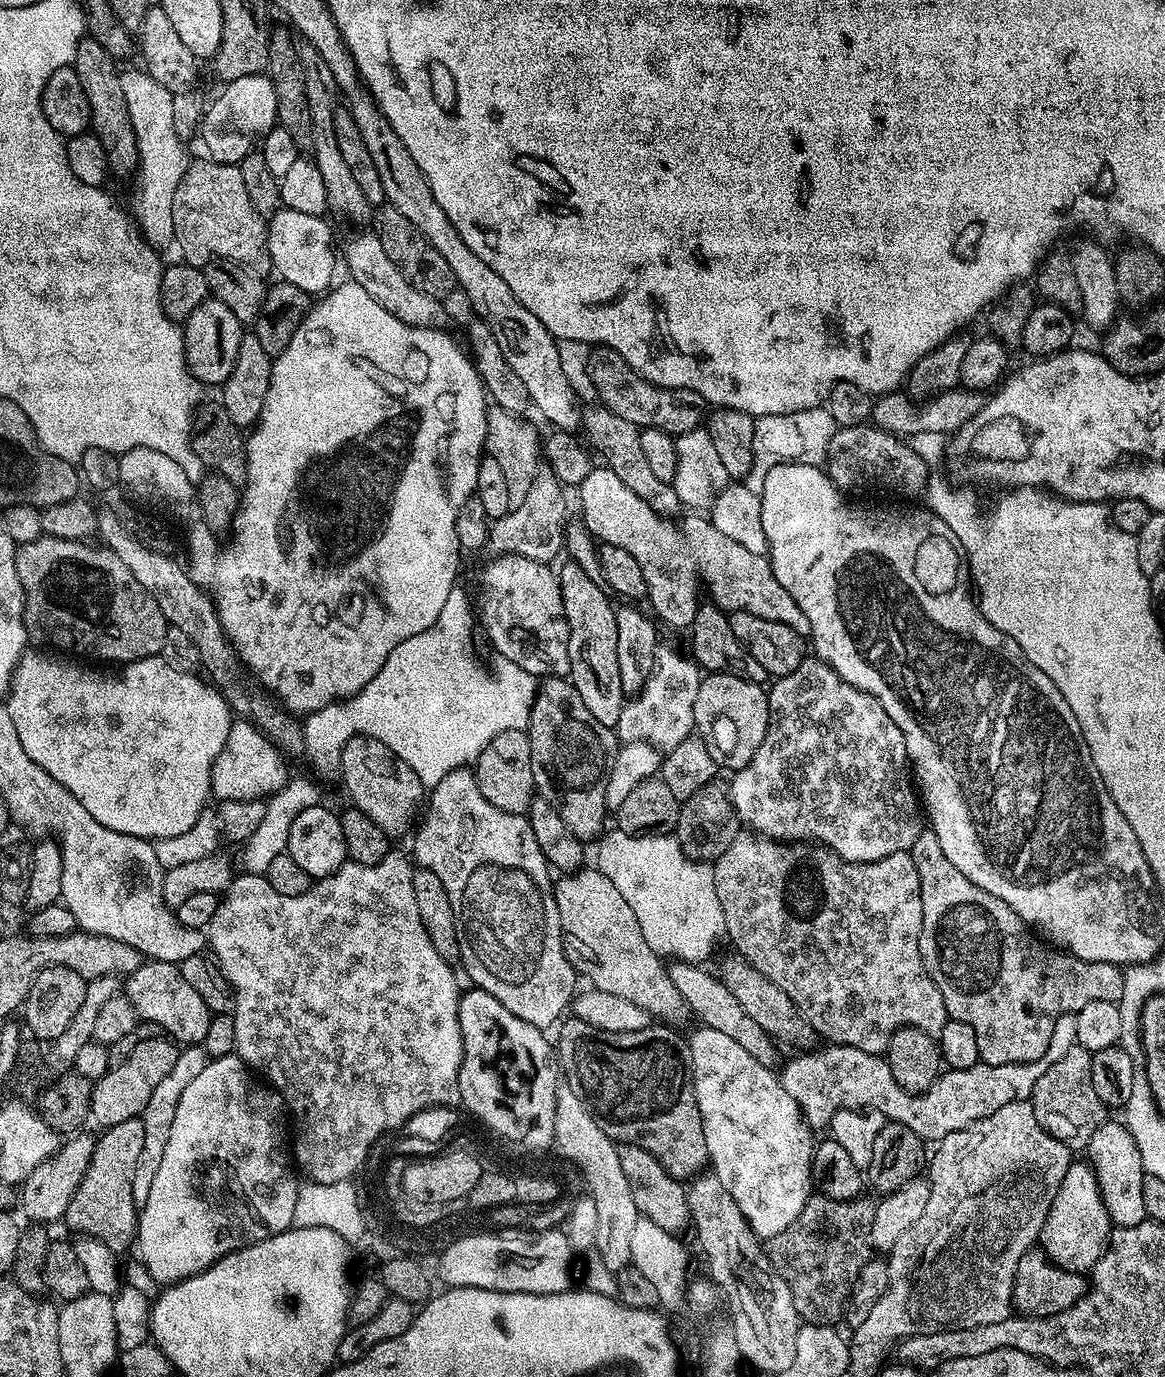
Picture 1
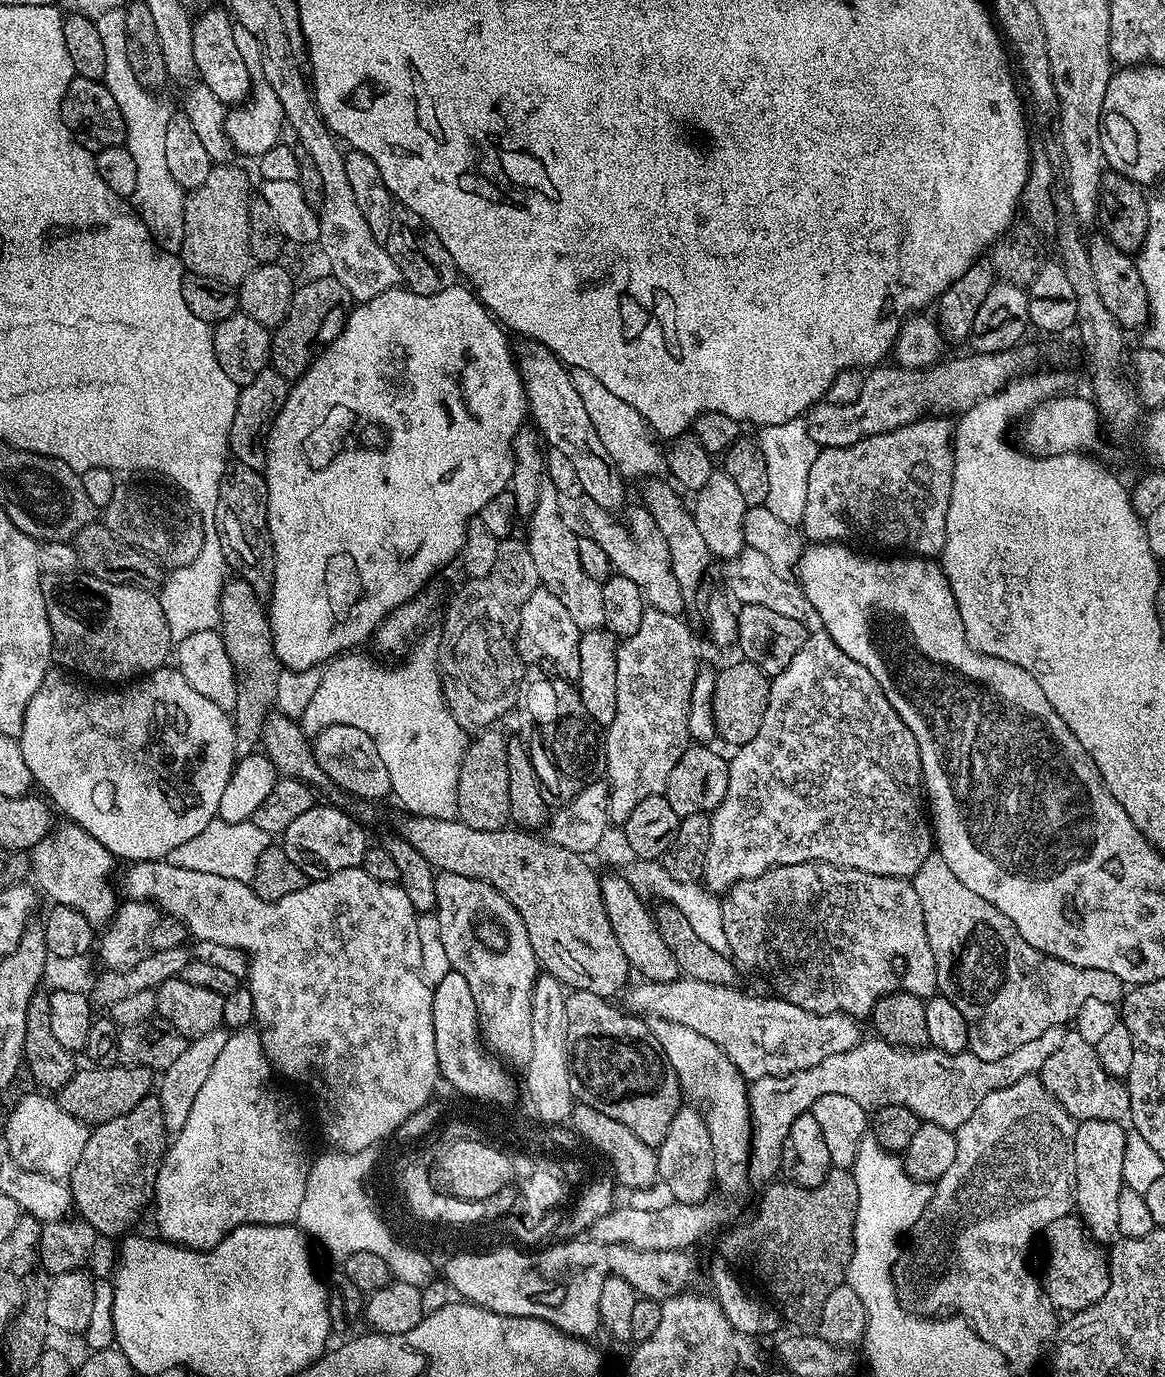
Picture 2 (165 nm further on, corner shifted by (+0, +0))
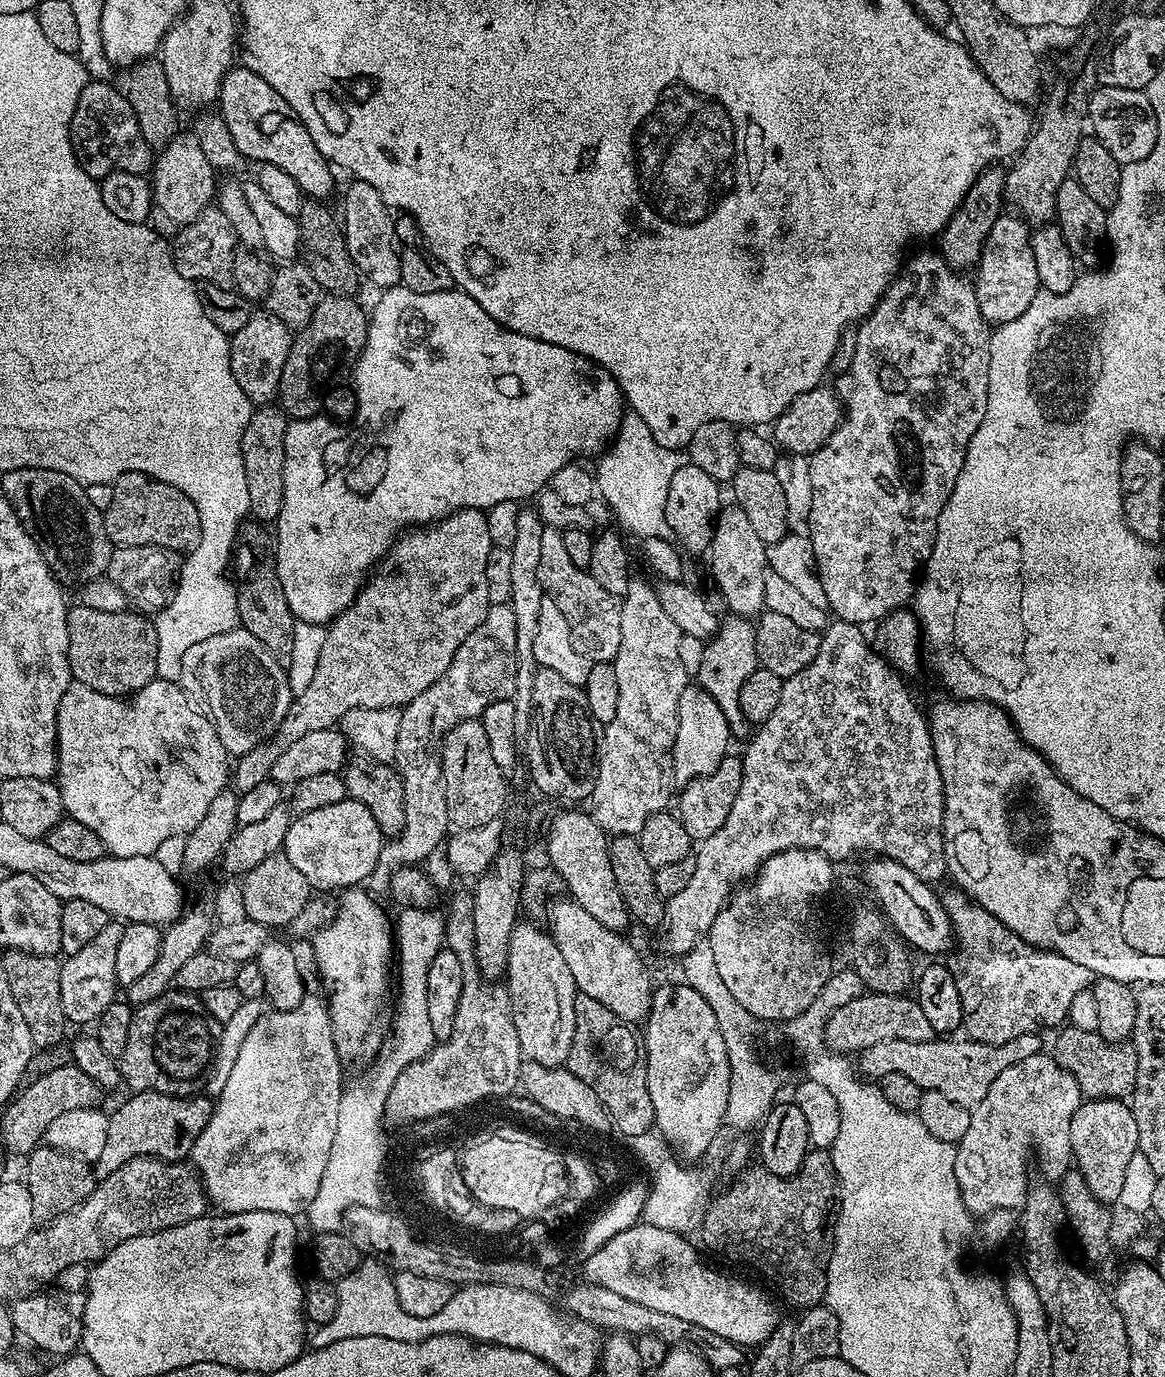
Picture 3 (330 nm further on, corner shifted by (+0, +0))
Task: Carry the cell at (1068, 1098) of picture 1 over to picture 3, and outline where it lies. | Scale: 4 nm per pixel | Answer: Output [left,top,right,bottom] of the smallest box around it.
[1050,1026,1138,1100]

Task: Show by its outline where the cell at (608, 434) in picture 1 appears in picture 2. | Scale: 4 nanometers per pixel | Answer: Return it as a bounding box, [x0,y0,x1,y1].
[642,478,713,602]

